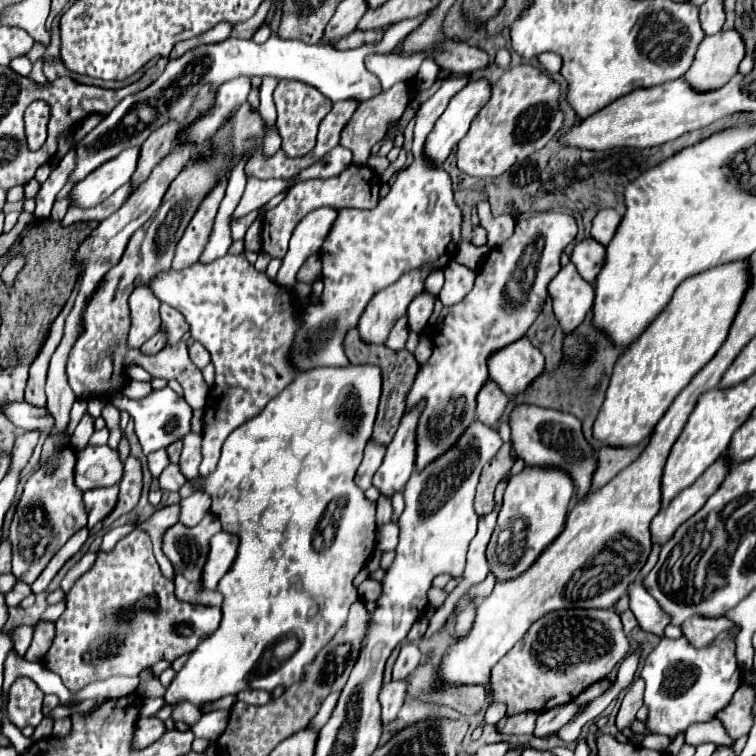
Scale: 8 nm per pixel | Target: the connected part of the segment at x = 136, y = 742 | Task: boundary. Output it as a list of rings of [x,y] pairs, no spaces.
[[[138,718],[132,746],[134,750],[142,750],[152,742],[156,742],[162,734],[164,734],[164,724],[158,718]]]

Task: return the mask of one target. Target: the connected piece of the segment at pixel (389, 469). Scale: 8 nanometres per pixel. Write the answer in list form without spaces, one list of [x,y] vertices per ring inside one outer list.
[[[422,404],[412,412],[404,414],[400,428],[386,448],[386,456],[378,472],[374,474],[372,486],[380,490],[382,496],[392,498],[396,492],[402,492],[408,478],[414,472],[414,450],[416,450],[416,422]]]

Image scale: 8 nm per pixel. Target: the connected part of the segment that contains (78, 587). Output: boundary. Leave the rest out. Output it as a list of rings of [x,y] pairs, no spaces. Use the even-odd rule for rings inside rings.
[[[136,528],[124,536],[112,552],[98,552],[98,560],[66,594],[66,610],[56,622],[56,636],[44,656],[44,666],[56,672],[70,692],[110,676],[138,676],[144,668],[158,660],[174,662],[182,654],[190,654],[202,640],[220,626],[222,612],[216,606],[200,606],[180,602],[174,596],[172,580],[164,578],[152,554],[152,542],[146,532]]]

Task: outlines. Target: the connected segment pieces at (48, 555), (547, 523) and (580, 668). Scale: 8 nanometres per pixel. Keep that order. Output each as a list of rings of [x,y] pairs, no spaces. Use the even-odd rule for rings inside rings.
[[[70,450],[70,454],[62,454],[58,470],[50,478],[46,478],[42,470],[36,470],[24,486],[10,526],[12,574],[20,582],[32,584],[52,560],[52,556],[70,540],[70,536],[86,526],[86,510],[82,510],[82,490],[74,486],[74,462],[76,454],[74,450]]]
[[[526,466],[520,474],[510,478],[498,522],[486,546],[488,566],[498,582],[508,582],[522,576],[538,560],[546,546],[560,536],[566,526],[572,494],[574,486],[570,486],[570,478],[566,478],[562,470],[538,470]]]
[[[560,610],[546,614],[526,632],[526,638],[518,642],[492,670],[490,690],[494,702],[506,704],[506,716],[516,716],[524,712],[546,712],[550,708],[572,702],[582,690],[606,678],[616,664],[620,664],[630,652],[630,642],[622,630],[620,616],[612,610]]]

